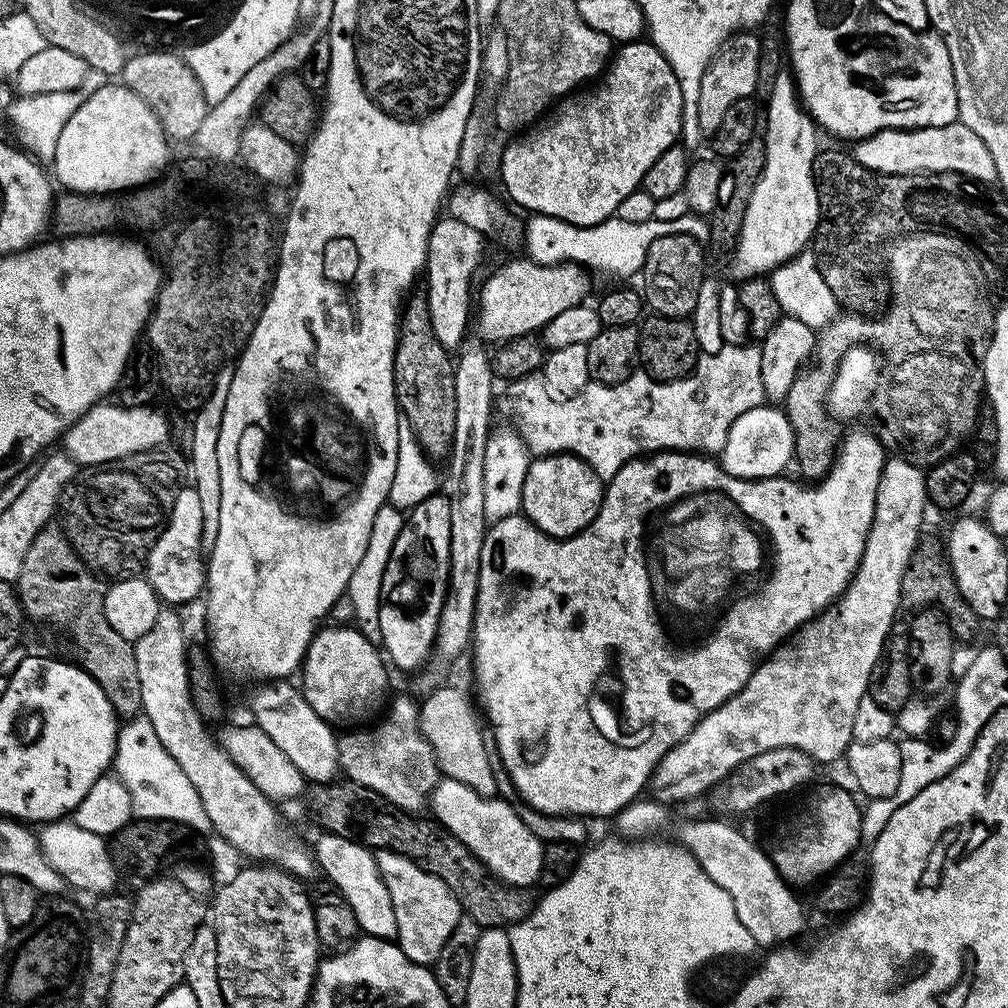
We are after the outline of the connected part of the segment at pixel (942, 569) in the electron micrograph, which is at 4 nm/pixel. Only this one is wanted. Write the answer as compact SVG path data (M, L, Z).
M925 539L919 545L916 553L908 564L906 574L902 578L900 587L901 609L923 610L935 606L943 612L952 628L953 637L960 642L972 642L976 631L982 627L980 617L974 614L974 610L964 599L956 585L956 579L952 577L952 567L948 565L945 549L936 540Z

